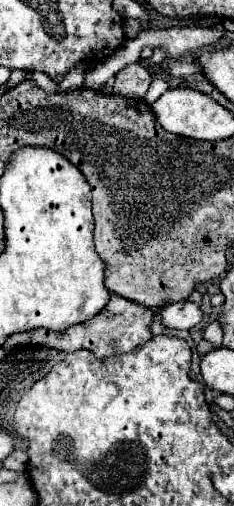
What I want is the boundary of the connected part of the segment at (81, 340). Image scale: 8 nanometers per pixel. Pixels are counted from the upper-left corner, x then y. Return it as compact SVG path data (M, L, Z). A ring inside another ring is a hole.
M110 293L110 299L106 303L106 307L96 313L92 319L84 321L84 323L76 323L72 327L68 327L68 331L50 331L50 329L34 329L30 335L30 343L34 345L44 345L56 351L76 351L76 349L88 349L100 357L110 357L110 355L122 355L128 351L138 349L140 345L144 345L150 337L150 325L154 321L154 317L158 315L160 307L144 307L136 301L124 299L116 293Z

